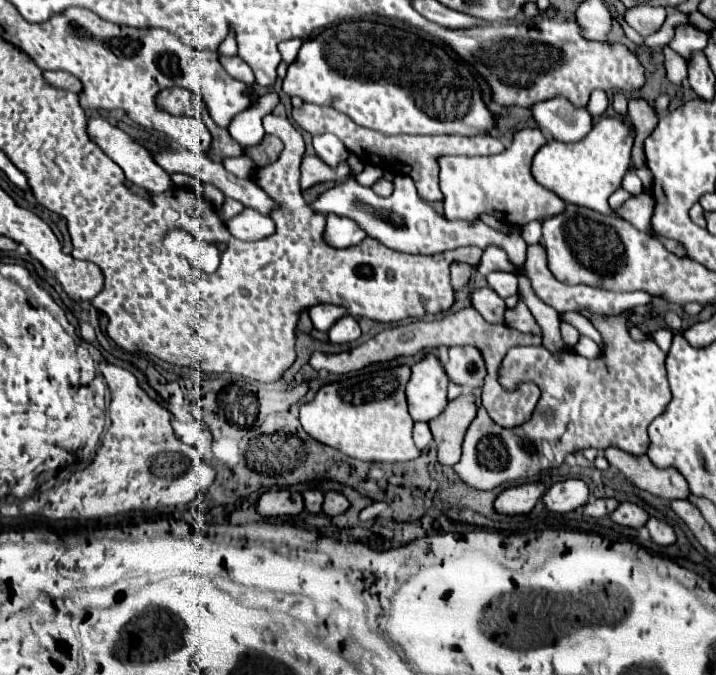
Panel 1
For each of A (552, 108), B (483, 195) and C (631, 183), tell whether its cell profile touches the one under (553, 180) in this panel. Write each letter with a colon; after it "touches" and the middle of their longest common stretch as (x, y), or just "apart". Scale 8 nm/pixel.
A: touches (573, 141)
B: touches (537, 180)
C: touches (626, 174)

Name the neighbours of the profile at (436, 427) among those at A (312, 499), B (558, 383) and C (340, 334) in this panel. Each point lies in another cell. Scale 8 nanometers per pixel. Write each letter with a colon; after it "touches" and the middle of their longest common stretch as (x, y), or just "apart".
A: apart
B: touches (464, 437)
C: apart

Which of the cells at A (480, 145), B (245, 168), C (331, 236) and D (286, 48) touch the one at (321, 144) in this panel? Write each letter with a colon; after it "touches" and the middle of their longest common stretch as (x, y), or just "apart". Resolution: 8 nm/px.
A: touches (337, 138)
B: apart
C: apart
D: apart

